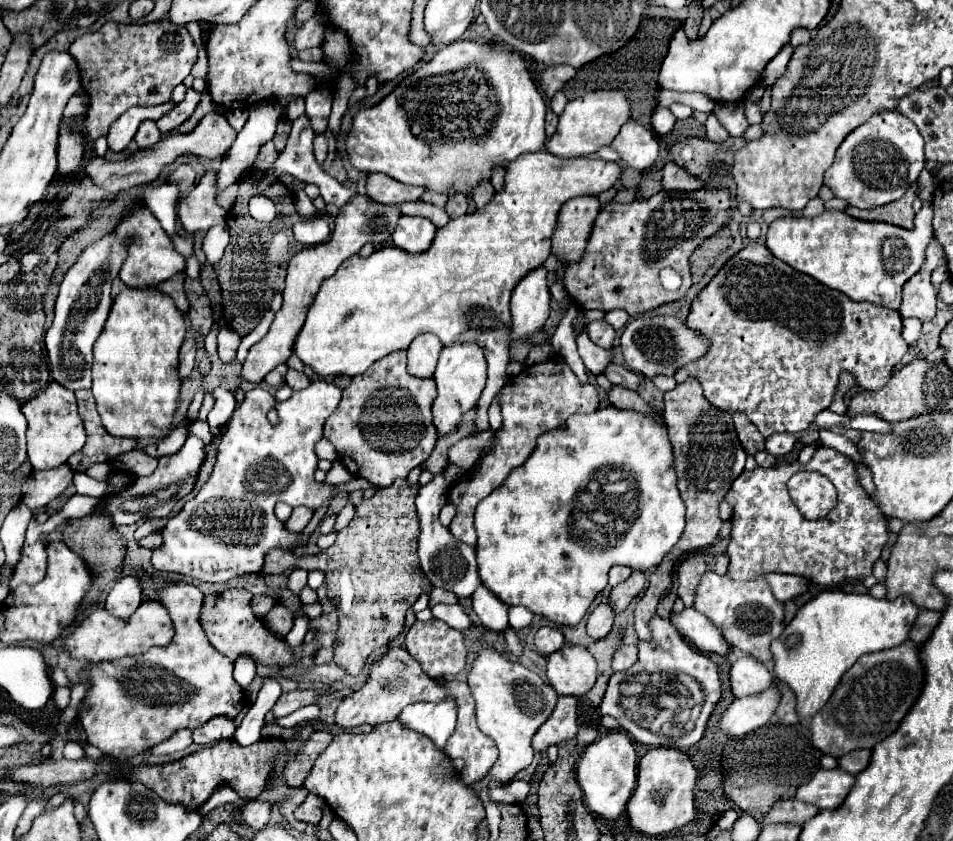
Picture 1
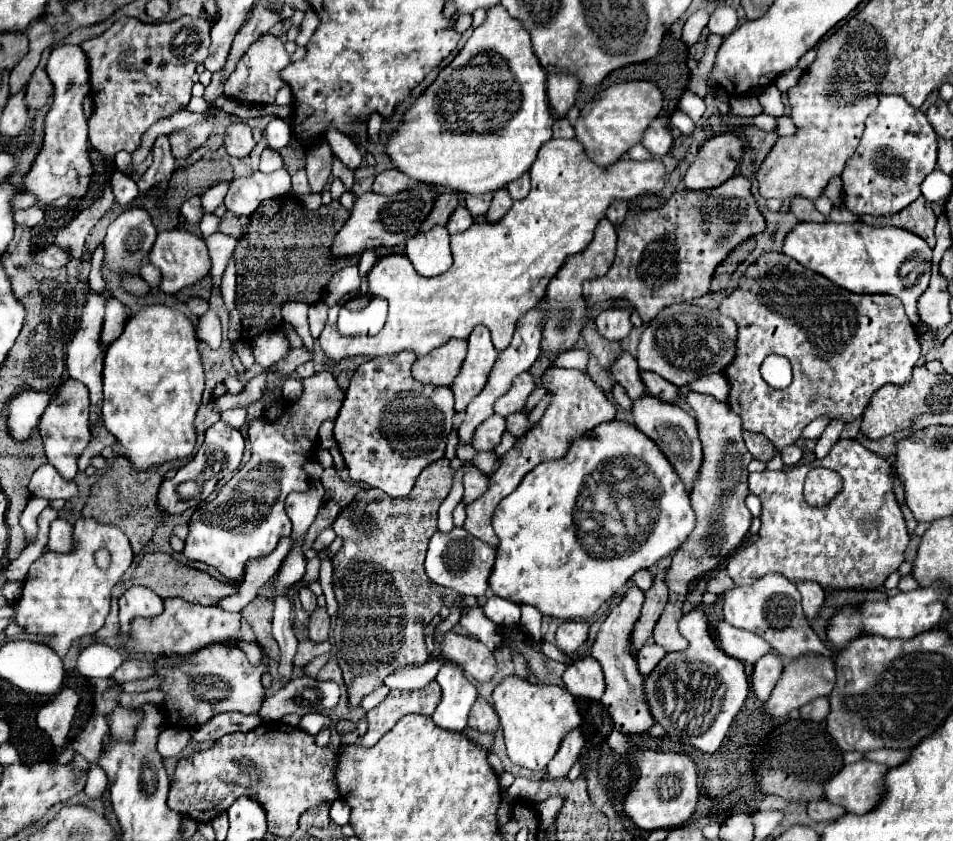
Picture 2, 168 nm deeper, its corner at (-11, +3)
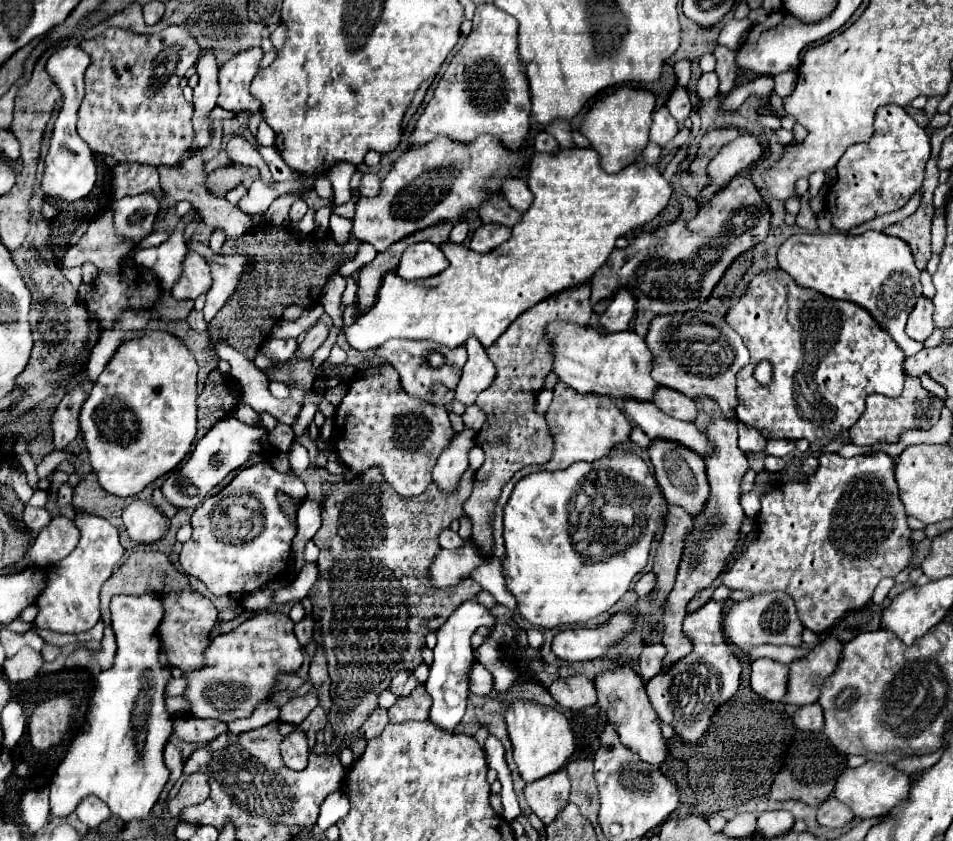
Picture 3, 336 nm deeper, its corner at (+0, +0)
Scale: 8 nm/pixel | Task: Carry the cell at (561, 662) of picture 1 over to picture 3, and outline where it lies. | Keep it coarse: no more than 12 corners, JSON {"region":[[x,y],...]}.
{"region":[[581,674],[555,680],[549,694],[559,706],[581,710],[597,702],[593,680]]}

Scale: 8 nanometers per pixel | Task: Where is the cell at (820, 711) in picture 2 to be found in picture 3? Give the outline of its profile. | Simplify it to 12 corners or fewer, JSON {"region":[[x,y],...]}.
{"region":[[817,702],[799,706],[793,722],[799,730],[819,732],[823,710]]}

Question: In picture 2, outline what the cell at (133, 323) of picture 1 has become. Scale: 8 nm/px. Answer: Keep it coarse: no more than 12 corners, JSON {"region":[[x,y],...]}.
{"region":[[150,305],[104,359],[104,427],[136,471],[194,451],[192,321]]}

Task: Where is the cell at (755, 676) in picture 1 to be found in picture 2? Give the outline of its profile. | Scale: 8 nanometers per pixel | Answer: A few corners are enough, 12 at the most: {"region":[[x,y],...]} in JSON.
{"region":[[778,653],[754,663],[752,689],[768,701],[782,671]]}

